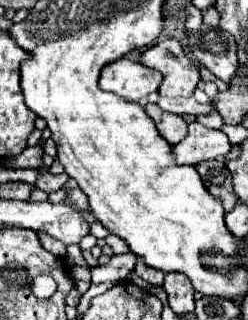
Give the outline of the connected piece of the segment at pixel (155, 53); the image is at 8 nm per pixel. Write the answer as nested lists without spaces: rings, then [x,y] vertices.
[[[166,37],[148,47],[138,61],[164,75],[158,87],[162,97],[190,97],[200,81],[196,65],[188,59],[182,43],[176,37]]]

